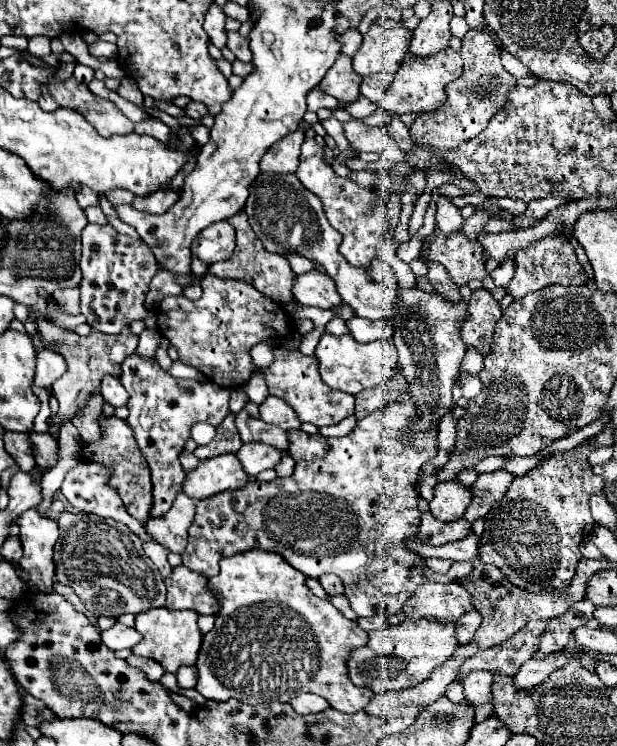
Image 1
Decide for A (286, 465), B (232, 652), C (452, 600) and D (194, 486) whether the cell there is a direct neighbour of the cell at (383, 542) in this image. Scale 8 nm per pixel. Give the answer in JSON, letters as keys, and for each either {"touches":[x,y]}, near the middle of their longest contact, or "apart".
{"A":{"touches":[293,469]},"B":{"touches":[259,549]},"C":{"touches":[413,594]},"D":{"touches":[222,492]}}

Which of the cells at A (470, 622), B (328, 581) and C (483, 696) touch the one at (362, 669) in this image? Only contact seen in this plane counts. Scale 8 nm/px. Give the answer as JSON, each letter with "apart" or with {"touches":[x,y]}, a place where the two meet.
{"A":{"touches":[455,635]},"B":"apart","C":"apart"}

